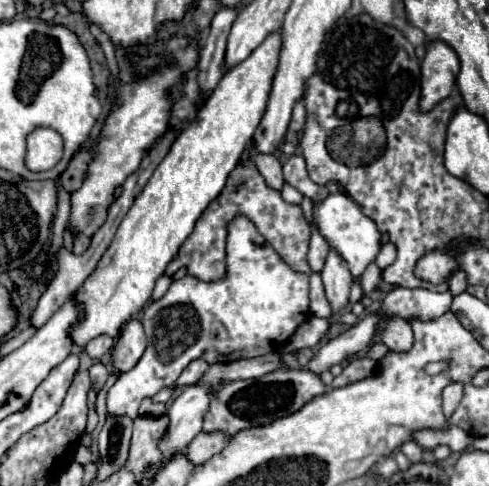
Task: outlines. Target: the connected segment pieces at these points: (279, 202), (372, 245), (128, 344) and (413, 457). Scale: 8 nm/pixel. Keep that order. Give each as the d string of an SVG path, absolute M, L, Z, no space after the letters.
M245 156L235 166L235 170L229 174L227 184L221 190L221 194L205 208L205 212L197 220L193 234L183 242L183 246L177 252L177 258L171 260L165 274L171 278L177 270L187 268L189 276L195 276L203 282L215 282L215 280L225 278L227 276L227 266L225 266L227 232L229 232L229 224L239 214L243 214L257 226L261 236L289 264L291 270L303 272L303 274L309 272L309 264L305 260L307 260L307 248L309 248L309 238L311 238L311 224L305 220L301 206L287 204L281 198L281 192L267 186L265 178L259 174L259 170L251 162L251 158Z
M333 192L329 196L325 196L319 202L313 202L313 220L321 232L321 236L327 240L327 244L349 264L349 270L353 278L359 278L363 274L363 270L367 268L367 264L371 264L381 248L381 234L375 226L375 222L371 222L371 218L367 218L361 208L353 202L353 198L349 194L343 192Z
M129 320L117 340L117 346L113 350L113 366L119 372L129 372L135 368L135 364L141 360L143 352L147 348L147 338L143 332L143 326L139 320Z
M405 442L403 446L401 446L401 452L411 460L411 462L419 462L421 460L421 454L423 454L423 450L419 448L419 444L417 442Z

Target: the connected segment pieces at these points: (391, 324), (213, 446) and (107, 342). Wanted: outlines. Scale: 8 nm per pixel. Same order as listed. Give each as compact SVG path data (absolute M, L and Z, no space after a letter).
M385 318L379 322L379 334L389 350L409 350L413 342L413 330L403 318Z
M199 434L185 450L187 460L193 466L201 466L205 464L209 458L213 458L215 454L219 454L227 444L227 438L223 438L223 434Z
M107 336L95 338L95 340L91 340L91 342L85 346L85 352L89 354L89 358L99 360L103 354L107 354L107 352L113 348L113 344L115 344L113 338L107 338Z

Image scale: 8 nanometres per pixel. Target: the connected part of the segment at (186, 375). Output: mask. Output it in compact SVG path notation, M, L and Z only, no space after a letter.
M193 360L193 362L181 372L181 376L177 378L177 386L183 388L183 386L189 386L189 384L199 382L207 370L209 370L209 364L207 364L205 360Z

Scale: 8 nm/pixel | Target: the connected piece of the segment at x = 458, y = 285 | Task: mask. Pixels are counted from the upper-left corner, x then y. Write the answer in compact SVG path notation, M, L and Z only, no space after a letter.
M455 272L455 274L451 276L451 280L449 280L449 290L451 290L451 294L453 294L453 296L455 296L455 294L461 294L465 288L467 288L467 274L465 274L465 272Z

